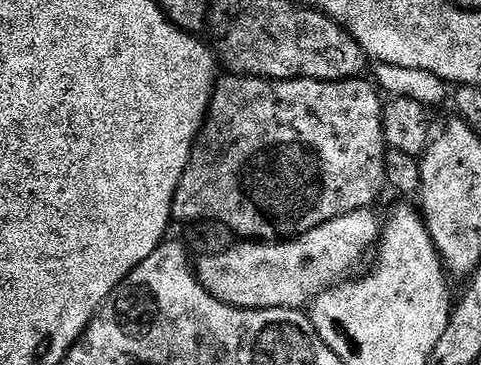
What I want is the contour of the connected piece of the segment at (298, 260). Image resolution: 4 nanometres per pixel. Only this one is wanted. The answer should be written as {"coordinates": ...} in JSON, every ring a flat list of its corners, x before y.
{"coordinates":[[372,208,357,209,354,213,348,213,342,217,331,219,327,223,323,223,319,227,315,227,311,231,302,233,301,236,292,239,282,240,280,243,235,243,227,251,223,251,214,257,202,257,196,262,195,272,197,279,208,293,215,298,216,301,222,301,224,305,230,305,236,309,299,309,304,310,306,306,312,302,314,297,319,296,325,289,332,289,334,285,346,280,350,276,349,273,361,260,365,257,365,252,372,250,379,240,379,217,373,214]]}

